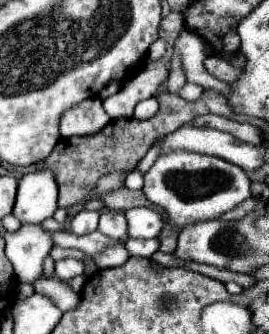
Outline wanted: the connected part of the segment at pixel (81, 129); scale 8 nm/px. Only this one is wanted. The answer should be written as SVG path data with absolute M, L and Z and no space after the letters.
M90 98L72 106L60 122L62 136L92 136L98 134L106 124L110 124L108 114L102 110L100 98Z

